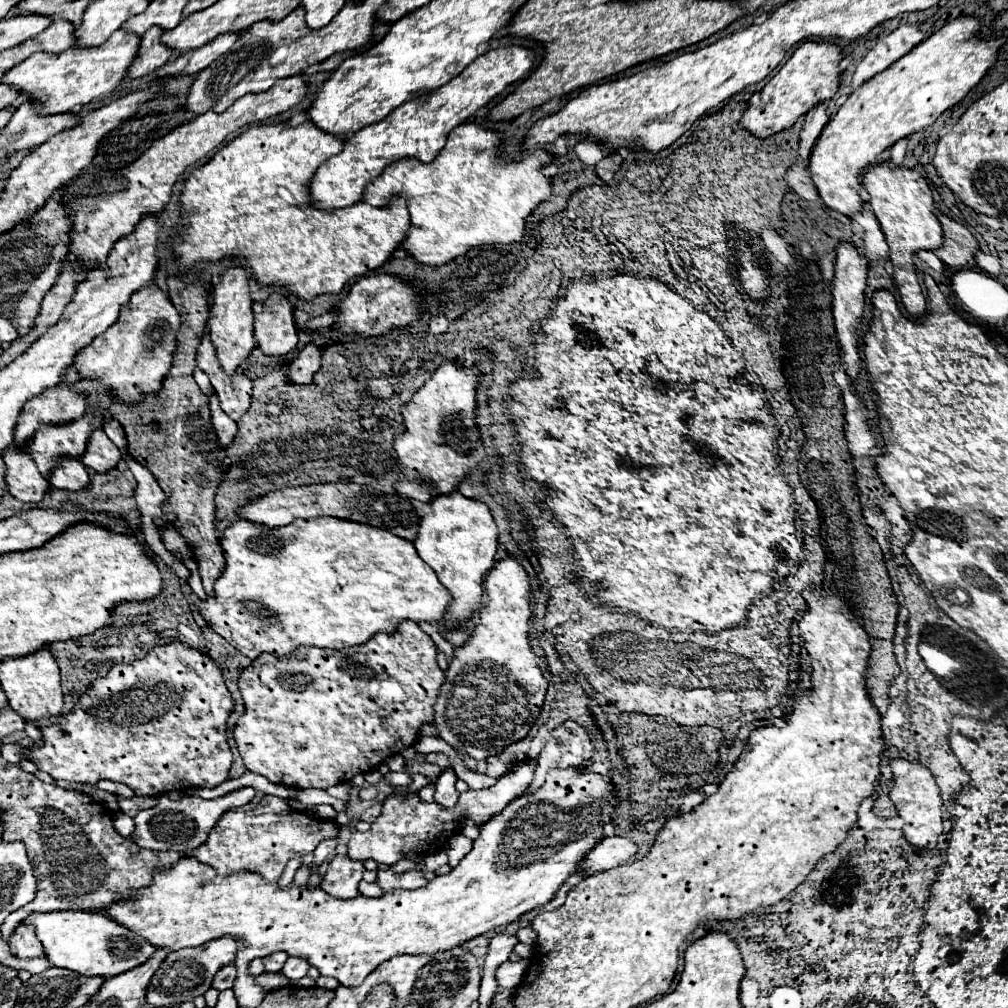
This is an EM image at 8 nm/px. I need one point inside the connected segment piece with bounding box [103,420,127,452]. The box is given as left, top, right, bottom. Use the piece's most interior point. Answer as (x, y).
(112, 428)

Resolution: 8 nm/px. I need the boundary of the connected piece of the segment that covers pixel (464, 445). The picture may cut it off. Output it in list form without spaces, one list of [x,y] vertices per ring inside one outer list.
[[[445,362],[403,406],[401,414],[405,420],[405,432],[399,434],[393,444],[403,466],[395,490],[403,498],[431,502],[441,494],[451,494],[467,472],[485,458],[485,448],[475,424],[477,384],[477,366],[463,368],[457,362]]]

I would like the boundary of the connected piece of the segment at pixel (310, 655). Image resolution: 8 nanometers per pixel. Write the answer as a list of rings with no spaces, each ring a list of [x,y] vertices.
[[[403,620],[393,632],[379,632],[369,642],[345,652],[329,654],[329,650],[317,646],[301,646],[289,658],[261,654],[239,678],[245,714],[237,720],[235,742],[247,770],[265,776],[273,784],[321,790],[371,772],[389,756],[413,746],[421,724],[433,722],[433,704],[445,682],[435,658],[437,646],[411,620]]]

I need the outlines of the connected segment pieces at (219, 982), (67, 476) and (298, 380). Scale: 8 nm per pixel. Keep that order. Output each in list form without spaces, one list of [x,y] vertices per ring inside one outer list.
[[[227,964],[215,974],[213,988],[227,990],[227,988],[233,988],[233,982],[235,982],[235,964]]]
[[[61,458],[59,462],[61,462],[59,468],[53,470],[51,480],[49,480],[55,488],[77,492],[77,490],[81,490],[81,488],[85,488],[89,484],[87,468],[79,460],[75,460],[75,458]]]
[[[307,344],[299,356],[287,368],[287,380],[291,384],[311,384],[315,372],[321,368],[321,348]]]

